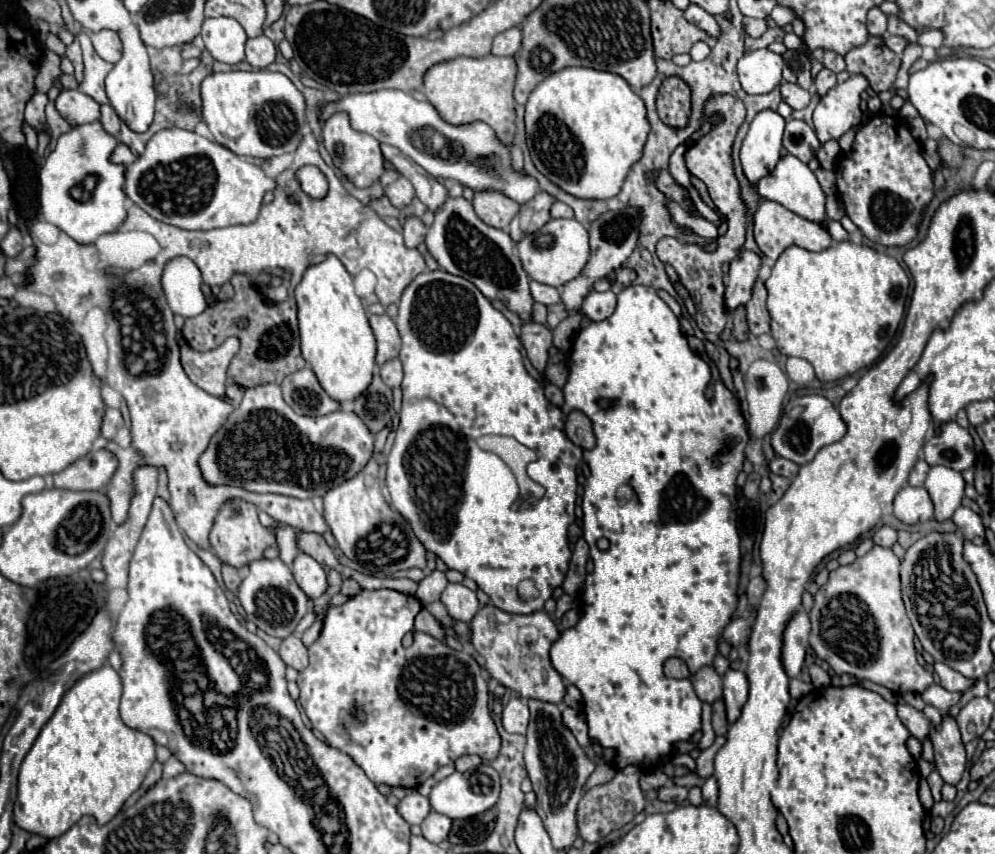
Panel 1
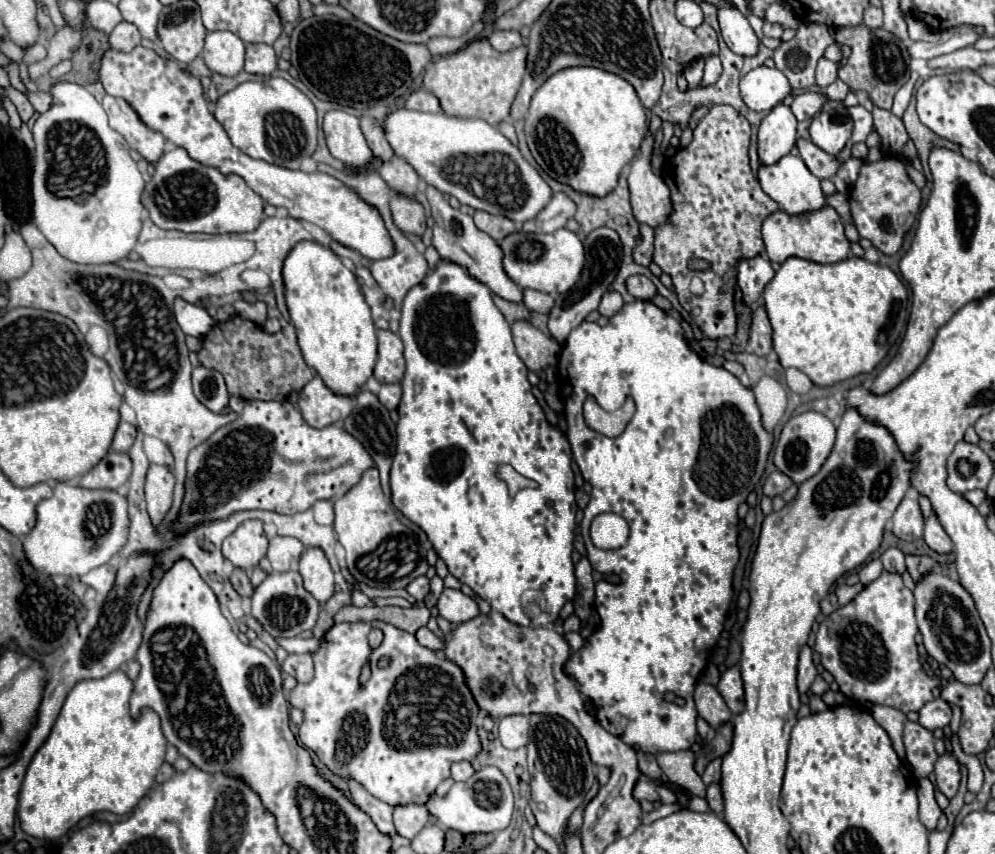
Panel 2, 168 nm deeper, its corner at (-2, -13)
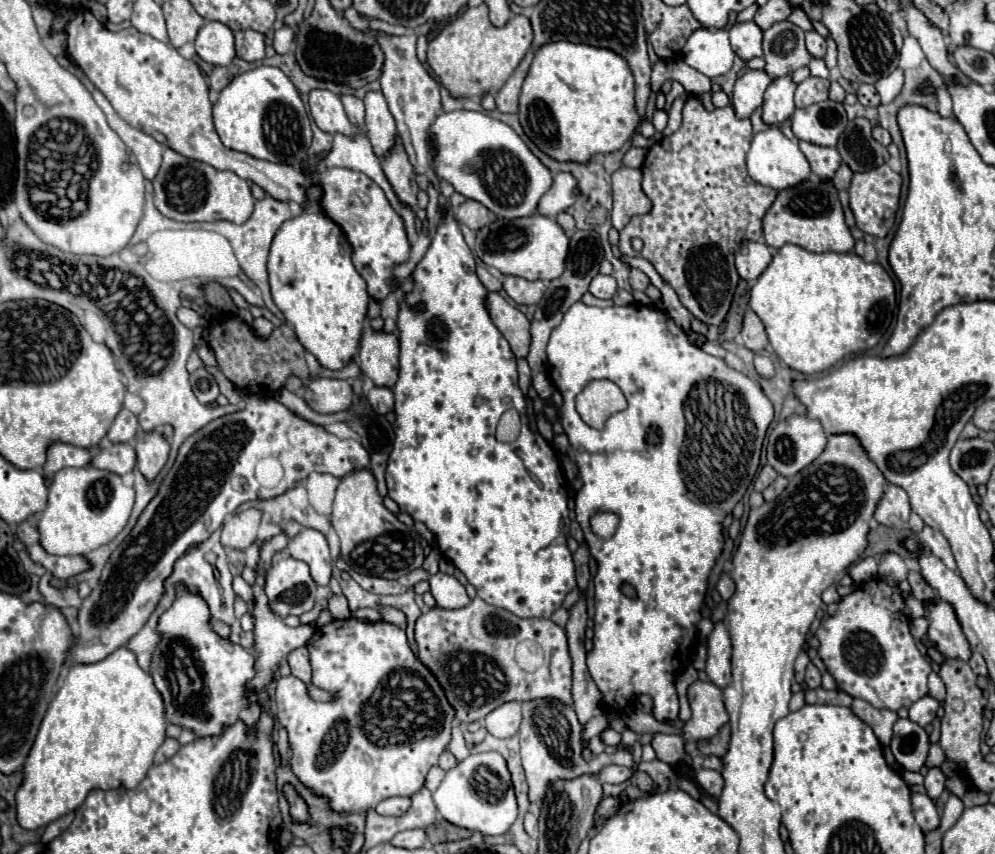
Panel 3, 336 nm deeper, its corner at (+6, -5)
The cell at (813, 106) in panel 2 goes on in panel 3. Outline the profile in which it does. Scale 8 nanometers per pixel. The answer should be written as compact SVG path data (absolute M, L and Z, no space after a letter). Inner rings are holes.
M807 78L805 82L801 82L795 90L795 106L797 108L807 108L815 102L827 100L827 90L829 90L829 80L821 80L821 78Z

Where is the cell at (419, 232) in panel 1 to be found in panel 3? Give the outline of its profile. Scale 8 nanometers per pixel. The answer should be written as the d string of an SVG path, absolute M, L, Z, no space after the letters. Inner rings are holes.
M397 138L395 148L383 158L383 172L389 180L389 184L393 186L393 192L397 194L399 200L403 200L403 204L407 204L409 208L417 206L417 184L415 184L415 174L413 168L407 160L407 154L403 150L401 140Z

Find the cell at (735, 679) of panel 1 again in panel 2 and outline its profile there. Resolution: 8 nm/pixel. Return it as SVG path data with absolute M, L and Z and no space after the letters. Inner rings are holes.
M731 666L721 674L717 690L725 698L733 714L739 714L743 710L743 680L741 680L737 666Z

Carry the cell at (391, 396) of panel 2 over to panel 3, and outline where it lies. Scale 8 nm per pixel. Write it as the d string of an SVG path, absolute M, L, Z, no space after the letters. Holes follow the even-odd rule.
M375 386L369 394L367 394L367 400L369 404L373 406L375 412L379 414L385 414L393 408L393 390L391 388L381 388L381 386Z

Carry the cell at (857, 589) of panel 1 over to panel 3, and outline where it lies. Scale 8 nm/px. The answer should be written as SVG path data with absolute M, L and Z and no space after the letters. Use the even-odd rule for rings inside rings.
M873 578L865 582L865 586L859 586L849 596L841 598L837 604L837 612L821 620L821 626L817 628L815 636L819 638L819 656L825 662L829 674L835 678L837 688L845 690L853 698L863 698L875 708L909 708L913 702L929 694L927 688L927 676L931 674L931 664L925 662L921 652L915 646L915 640L909 632L909 618L903 612L905 600L899 586L887 584L883 578Z

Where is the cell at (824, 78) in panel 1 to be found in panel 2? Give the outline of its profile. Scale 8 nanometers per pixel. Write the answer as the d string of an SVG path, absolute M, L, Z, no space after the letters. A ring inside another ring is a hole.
M825 56L817 62L817 86L821 86L821 88L825 88L825 86L829 86L831 82L835 82L835 78L837 78L837 64L835 62L831 62L831 60L827 60Z

